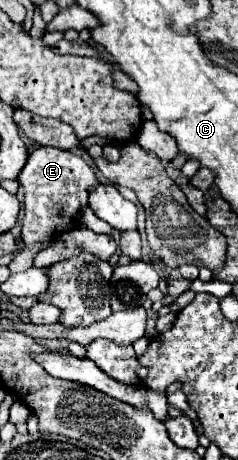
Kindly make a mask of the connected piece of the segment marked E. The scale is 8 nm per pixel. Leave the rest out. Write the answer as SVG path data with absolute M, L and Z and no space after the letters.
M36 148L22 174L18 176L20 186L24 188L24 220L22 220L22 240L26 246L42 242L48 246L56 236L78 220L80 210L88 202L88 188L98 184L96 172L76 154L54 148Z

